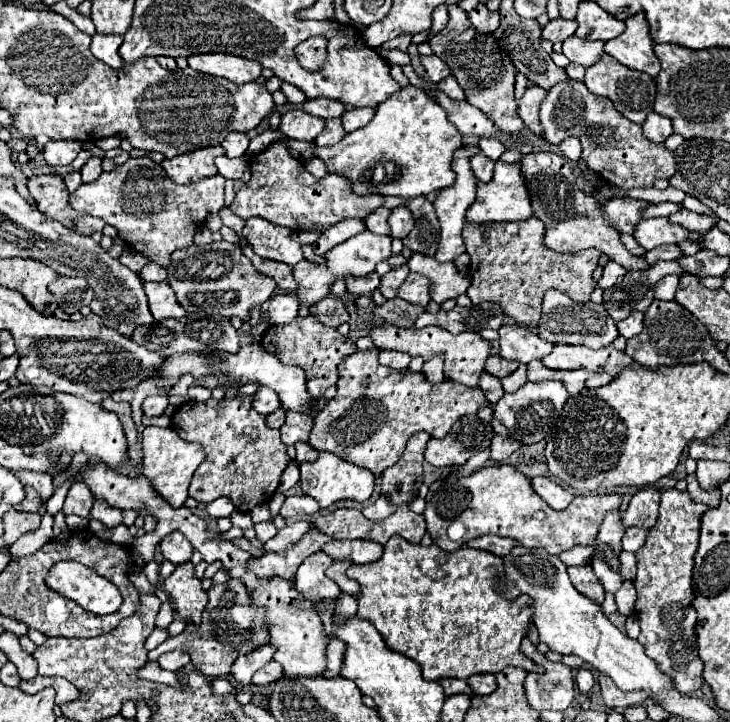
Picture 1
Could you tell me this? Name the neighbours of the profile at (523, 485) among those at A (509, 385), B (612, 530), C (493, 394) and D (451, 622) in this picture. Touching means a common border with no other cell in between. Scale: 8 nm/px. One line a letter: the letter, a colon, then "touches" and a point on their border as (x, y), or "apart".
A: apart
B: touches (601, 525)
C: apart
D: touches (447, 550)

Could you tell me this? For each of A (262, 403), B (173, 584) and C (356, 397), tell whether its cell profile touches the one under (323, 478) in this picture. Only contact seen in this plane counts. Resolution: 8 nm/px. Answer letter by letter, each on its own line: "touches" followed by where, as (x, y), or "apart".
A: apart
B: apart
C: touches (349, 462)

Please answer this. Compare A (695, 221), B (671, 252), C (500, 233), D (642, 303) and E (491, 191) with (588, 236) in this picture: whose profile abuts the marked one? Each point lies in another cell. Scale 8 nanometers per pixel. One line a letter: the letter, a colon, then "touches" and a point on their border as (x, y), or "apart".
A: apart
B: touches (646, 260)
C: touches (557, 250)
D: touches (639, 270)
E: touches (527, 187)

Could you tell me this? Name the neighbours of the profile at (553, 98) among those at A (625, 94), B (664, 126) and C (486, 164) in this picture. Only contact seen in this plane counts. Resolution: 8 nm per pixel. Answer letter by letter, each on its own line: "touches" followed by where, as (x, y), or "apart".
A: touches (612, 104)
B: touches (648, 138)
C: apart

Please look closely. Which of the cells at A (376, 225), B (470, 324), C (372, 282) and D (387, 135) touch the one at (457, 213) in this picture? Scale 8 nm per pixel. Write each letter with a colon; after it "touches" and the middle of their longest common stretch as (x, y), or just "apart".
A: apart
B: apart
C: apart
D: touches (452, 168)

